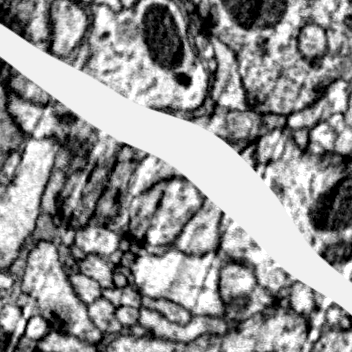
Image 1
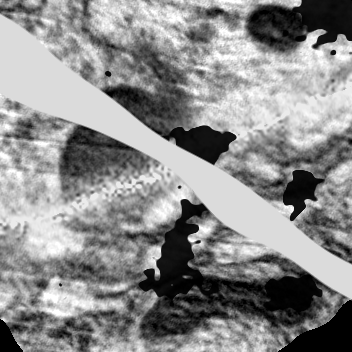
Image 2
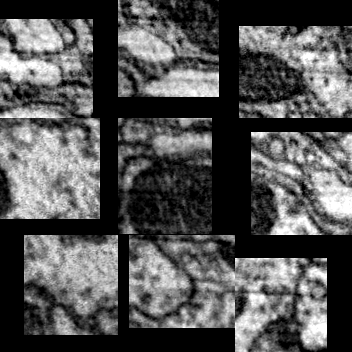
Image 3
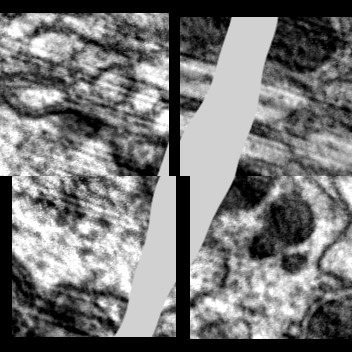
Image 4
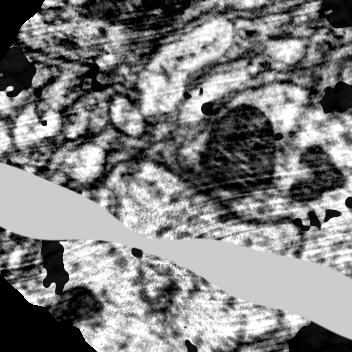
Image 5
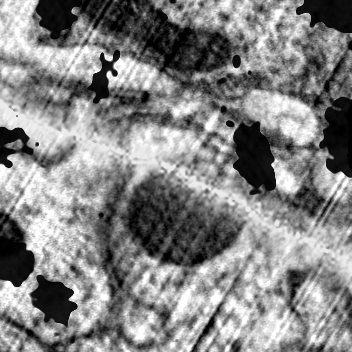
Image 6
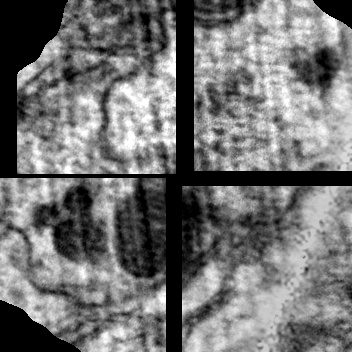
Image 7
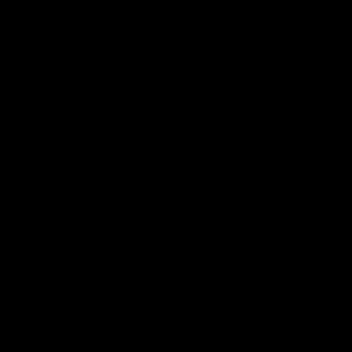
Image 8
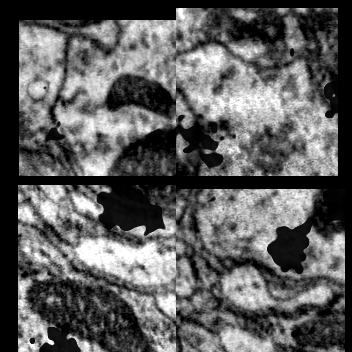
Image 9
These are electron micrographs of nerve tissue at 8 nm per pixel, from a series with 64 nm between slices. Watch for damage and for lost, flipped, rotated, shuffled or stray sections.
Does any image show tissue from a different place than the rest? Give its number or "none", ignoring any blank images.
1

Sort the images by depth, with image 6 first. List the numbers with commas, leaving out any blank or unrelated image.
6, 2, 3, 9, 5, 7, 4

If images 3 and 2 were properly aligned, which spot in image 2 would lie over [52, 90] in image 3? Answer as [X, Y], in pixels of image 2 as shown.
[326, 168]

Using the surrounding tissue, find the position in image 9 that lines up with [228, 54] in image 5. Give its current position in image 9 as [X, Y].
[92, 229]

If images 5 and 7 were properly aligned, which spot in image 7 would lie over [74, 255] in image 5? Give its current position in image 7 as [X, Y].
[323, 129]

